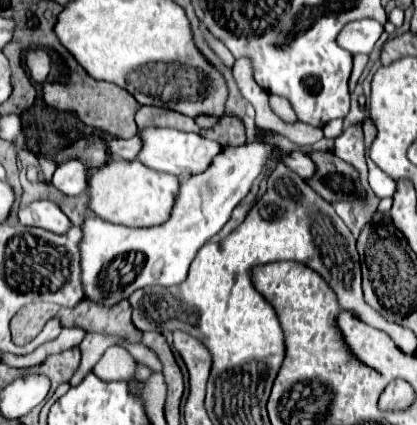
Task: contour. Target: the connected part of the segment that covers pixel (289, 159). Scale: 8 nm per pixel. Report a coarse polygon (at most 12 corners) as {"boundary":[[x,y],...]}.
{"boundary":[[288,156],[282,160],[302,180],[308,180],[316,172],[316,164],[304,156]]}

